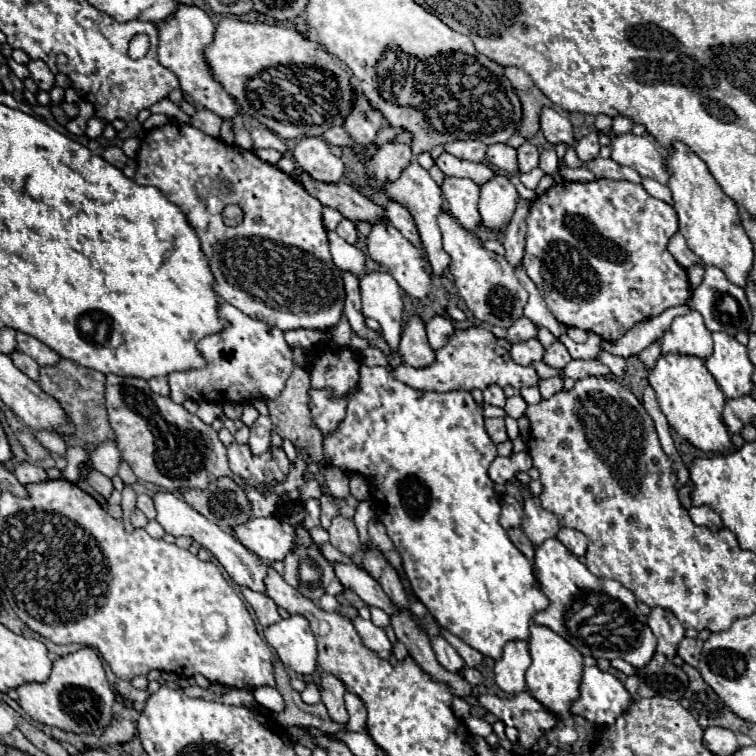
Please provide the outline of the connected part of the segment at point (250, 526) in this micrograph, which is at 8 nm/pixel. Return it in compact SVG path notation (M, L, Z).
M250 518L244 524L232 528L234 536L250 552L260 558L274 562L284 560L284 556L294 548L294 528L280 518Z

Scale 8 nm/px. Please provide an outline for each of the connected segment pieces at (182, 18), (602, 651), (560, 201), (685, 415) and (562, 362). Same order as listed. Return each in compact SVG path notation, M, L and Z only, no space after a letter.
M180 2L176 6L174 14L170 18L166 18L164 22L158 22L156 28L160 32L158 62L178 76L180 88L196 104L212 110L220 118L234 118L238 114L236 104L232 104L232 98L220 88L220 84L216 84L216 80L212 80L208 66L204 64L204 52L202 50L212 42L212 36L214 36L214 24L208 18L208 14L198 6L186 6Z
M556 538L536 548L534 578L548 598L548 608L534 614L534 622L552 628L582 656L592 656L596 660L622 658L638 670L654 656L656 638L646 624L646 616L638 612L636 596L616 580L594 576Z
M608 178L586 184L564 180L534 200L526 224L522 264L544 296L548 310L564 326L596 332L602 340L614 342L626 334L632 324L658 316L672 306L682 306L690 298L686 270L680 268L666 250L668 240L678 232L676 212L672 212L670 204L652 198L642 184Z
M680 352L660 354L654 366L648 370L648 384L656 392L660 410L668 418L668 424L696 448L704 452L720 452L730 446L730 434L722 424L722 408L726 396L720 392L718 384L708 376L704 362L696 356L686 356Z
M556 340L556 342L546 350L546 354L544 354L544 362L550 364L550 366L554 366L554 368L558 368L558 370L562 370L570 360L572 360L572 358L570 358L568 348L566 348L562 342L558 342L558 340Z

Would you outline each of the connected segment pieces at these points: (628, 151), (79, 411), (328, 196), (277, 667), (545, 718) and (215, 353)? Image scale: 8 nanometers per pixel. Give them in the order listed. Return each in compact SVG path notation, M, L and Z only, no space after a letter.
M608 130L606 136L610 138L614 162L634 168L640 176L650 176L666 184L668 176L664 176L664 154L646 136L634 136L632 132L614 134L612 130Z
M60 360L56 366L40 368L40 388L54 396L60 406L66 410L70 420L76 426L74 438L64 438L68 444L80 444L94 450L104 440L114 440L114 432L108 424L106 408L104 408L104 374L92 368L80 366L72 360Z
M302 168L294 170L294 178L306 188L310 196L314 196L322 206L330 206L338 210L348 220L364 220L372 222L376 216L384 216L384 208L370 202L366 196L362 196L354 186L338 182L338 184L324 184L310 178Z
M274 658L274 672L276 672L276 690L282 694L284 702L286 702L286 710L282 710L280 714L272 714L272 718L282 726L306 726L306 728L318 728L326 734L338 734L338 732L346 732L344 724L334 722L328 712L326 706L322 702L308 706L302 702L300 694L290 686L288 682L288 674L284 670L284 664Z
M528 690L510 700L502 700L498 696L478 696L476 700L486 712L494 714L506 726L514 726L520 732L520 744L528 750L540 740L540 736L560 722L560 718L542 706Z
M220 302L218 316L226 322L224 330L208 334L198 342L198 350L206 360L206 368L194 372L174 372L168 374L170 398L178 404L184 400L210 400L210 402L228 402L234 392L234 402L248 402L252 398L276 398L284 382L292 372L292 350L286 344L282 330L268 326L260 320L252 320L242 314L232 304Z

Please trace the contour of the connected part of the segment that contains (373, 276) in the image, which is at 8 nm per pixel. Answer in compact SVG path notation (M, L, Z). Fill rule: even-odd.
M368 272L360 278L360 296L364 318L378 320L386 344L396 352L402 332L400 286L388 272Z

